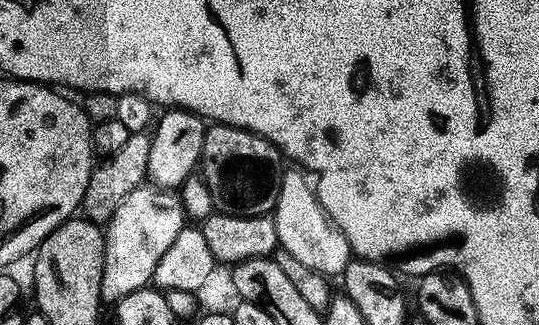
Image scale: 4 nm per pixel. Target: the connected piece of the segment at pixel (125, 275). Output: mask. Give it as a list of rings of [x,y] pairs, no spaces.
[[[152,185],[135,189],[107,224],[102,302],[116,305],[131,293],[146,290],[153,283],[155,269],[186,227],[187,216],[180,194]]]

